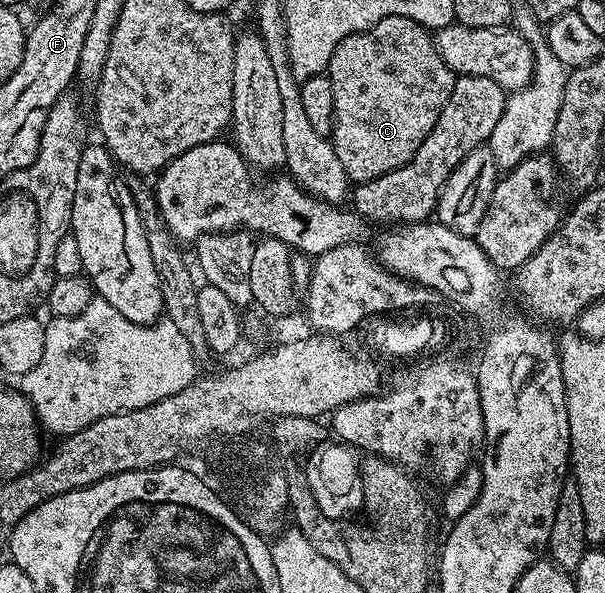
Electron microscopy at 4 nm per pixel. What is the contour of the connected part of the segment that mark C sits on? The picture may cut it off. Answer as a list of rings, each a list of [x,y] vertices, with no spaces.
[[[384,17],[384,21],[372,25],[368,30],[344,37],[344,41],[340,41],[340,45],[336,45],[336,49],[332,53],[328,74],[334,90],[332,142],[336,149],[336,157],[340,157],[340,165],[344,165],[344,173],[354,185],[367,183],[376,177],[384,177],[384,173],[392,173],[392,169],[400,169],[400,165],[412,161],[416,149],[420,149],[420,145],[424,145],[424,137],[428,137],[428,133],[432,133],[432,125],[436,125],[436,121],[440,117],[440,109],[444,109],[444,105],[448,105],[448,97],[452,93],[456,78],[454,72],[448,69],[448,65],[444,65],[434,44],[434,35],[427,28],[421,27],[418,20],[404,17]]]

